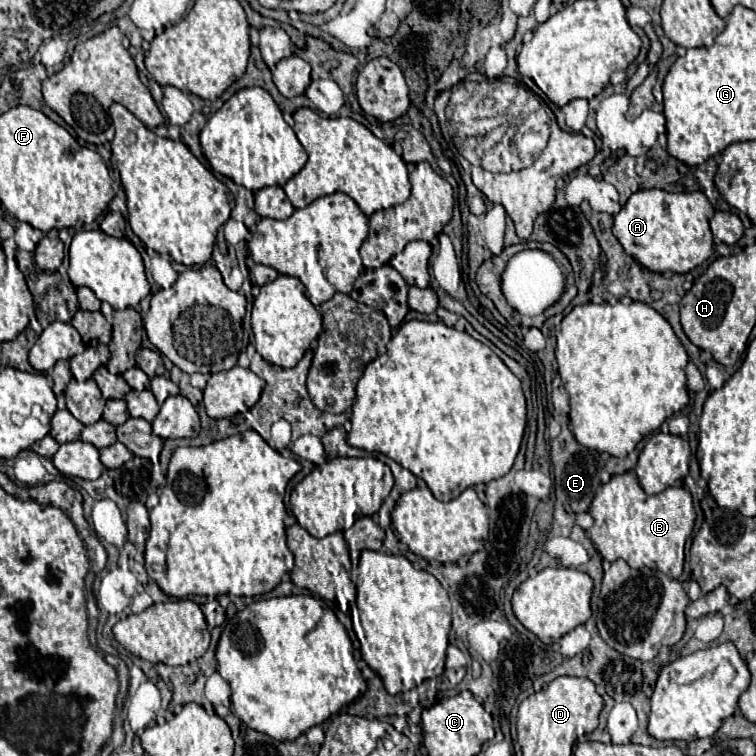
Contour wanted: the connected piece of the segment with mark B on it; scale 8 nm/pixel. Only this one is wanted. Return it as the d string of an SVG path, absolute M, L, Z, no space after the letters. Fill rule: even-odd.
M625 472L613 476L593 498L591 516L595 518L595 524L587 534L605 560L615 562L623 558L631 568L655 568L669 578L681 576L683 546L695 524L693 499L687 488L671 486L655 496L647 496L641 490L635 472Z

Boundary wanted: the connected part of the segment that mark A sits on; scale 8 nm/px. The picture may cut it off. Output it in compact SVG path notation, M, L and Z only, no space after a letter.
M639 190L615 216L613 234L625 254L643 268L651 272L669 270L685 274L713 254L713 236L707 220L709 208L711 204L703 192L671 194L665 190Z

